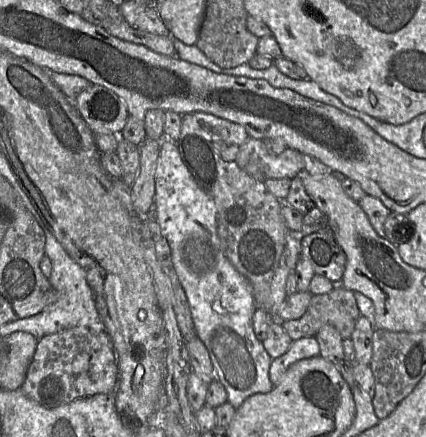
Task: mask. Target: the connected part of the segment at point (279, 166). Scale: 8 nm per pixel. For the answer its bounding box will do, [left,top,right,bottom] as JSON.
[235,137,305,181]

